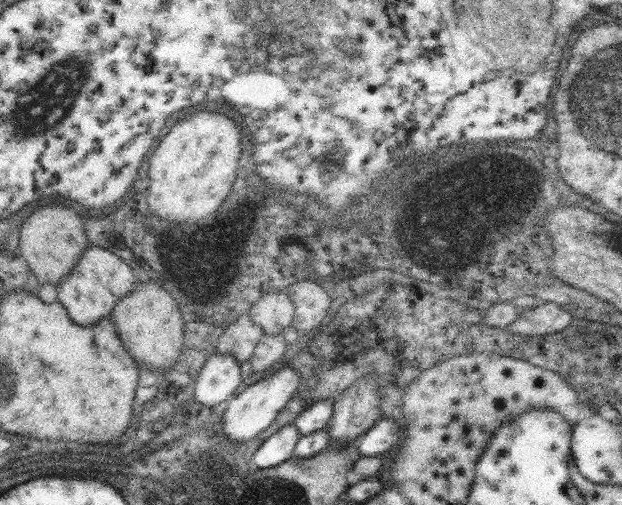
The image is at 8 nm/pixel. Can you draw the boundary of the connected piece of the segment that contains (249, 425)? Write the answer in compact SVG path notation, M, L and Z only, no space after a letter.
M289 367L281 369L277 375L271 375L267 379L257 381L255 385L249 385L235 399L227 401L227 407L225 407L223 417L221 417L221 433L231 443L247 441L247 439L259 435L261 431L265 431L275 421L275 417L281 413L283 405L287 405L287 401L295 395L297 387L299 387L297 373L291 371Z

